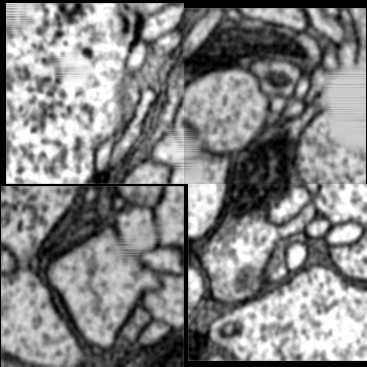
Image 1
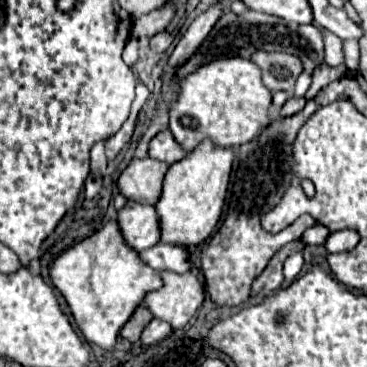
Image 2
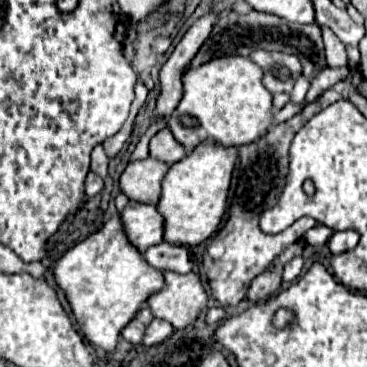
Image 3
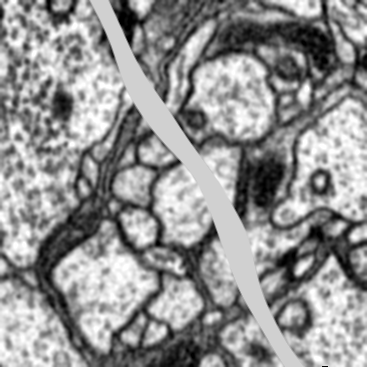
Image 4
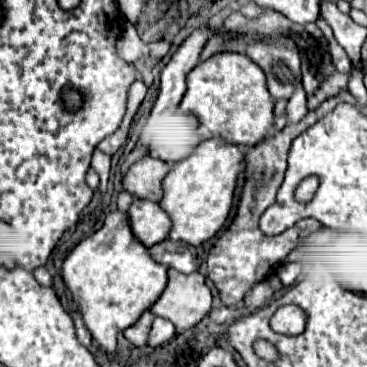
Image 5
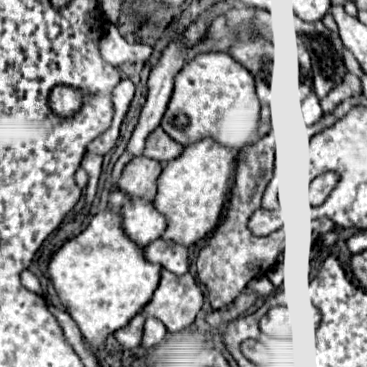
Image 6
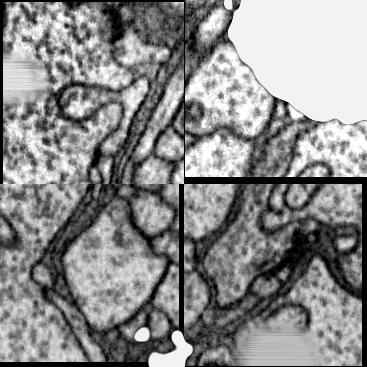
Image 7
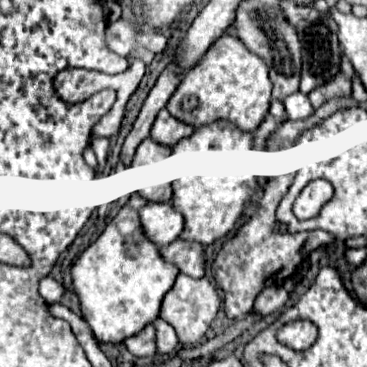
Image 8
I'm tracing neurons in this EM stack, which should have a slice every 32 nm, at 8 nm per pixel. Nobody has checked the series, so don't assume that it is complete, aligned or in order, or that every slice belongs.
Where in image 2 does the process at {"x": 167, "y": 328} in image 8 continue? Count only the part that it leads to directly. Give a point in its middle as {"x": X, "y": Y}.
{"x": 154, "y": 333}

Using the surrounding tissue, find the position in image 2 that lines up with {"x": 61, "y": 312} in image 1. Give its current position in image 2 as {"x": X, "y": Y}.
{"x": 60, "y": 310}

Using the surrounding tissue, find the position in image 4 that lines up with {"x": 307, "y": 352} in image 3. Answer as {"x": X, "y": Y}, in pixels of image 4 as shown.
{"x": 314, "y": 348}

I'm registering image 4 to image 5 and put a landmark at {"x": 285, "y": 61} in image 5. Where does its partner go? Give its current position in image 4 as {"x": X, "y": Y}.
{"x": 292, "y": 57}

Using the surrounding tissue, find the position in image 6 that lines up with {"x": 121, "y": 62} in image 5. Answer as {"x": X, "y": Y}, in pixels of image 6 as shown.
{"x": 108, "y": 64}

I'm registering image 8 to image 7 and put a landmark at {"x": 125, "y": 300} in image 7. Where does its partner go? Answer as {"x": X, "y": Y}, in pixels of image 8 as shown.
{"x": 131, "y": 313}

